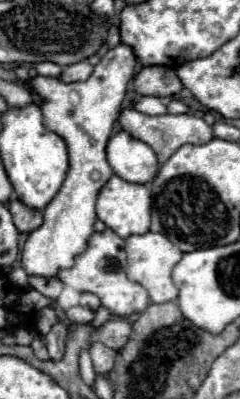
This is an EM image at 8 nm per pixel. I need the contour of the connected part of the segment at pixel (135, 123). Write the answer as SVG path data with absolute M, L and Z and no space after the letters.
M126 108L120 114L120 124L122 130L130 132L130 136L134 136L136 140L146 142L158 156L158 162L164 164L180 146L184 144L206 144L214 138L212 128L204 122L204 118L198 118L194 114L160 114L160 116L148 116L142 114L134 108Z

